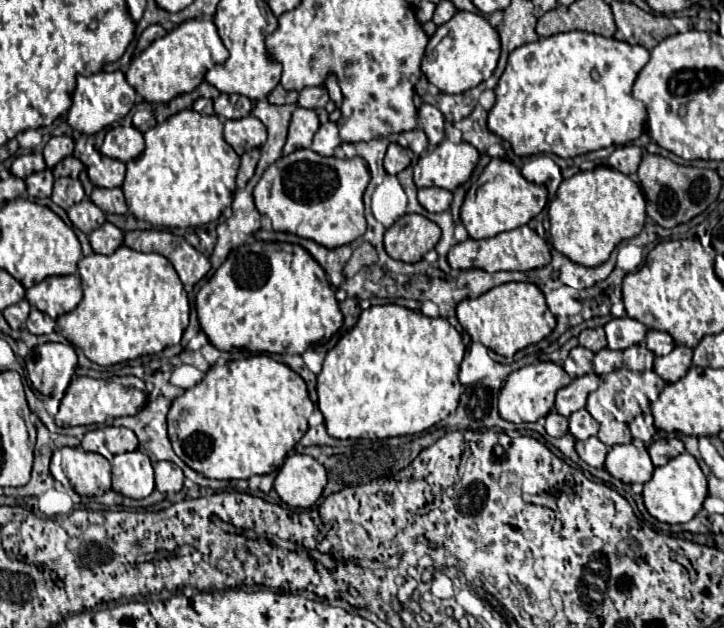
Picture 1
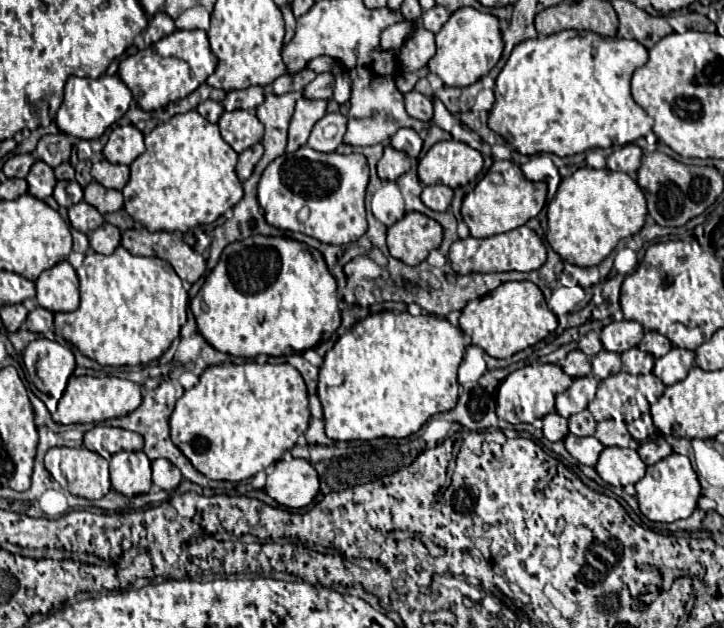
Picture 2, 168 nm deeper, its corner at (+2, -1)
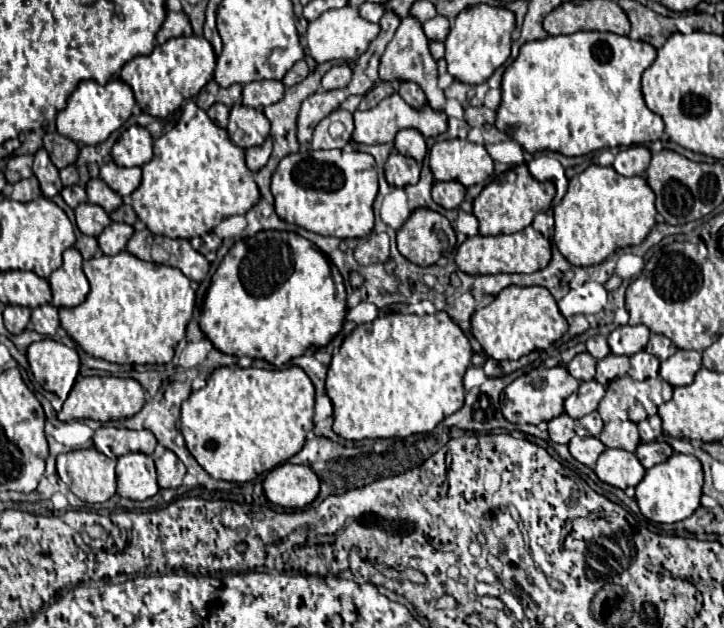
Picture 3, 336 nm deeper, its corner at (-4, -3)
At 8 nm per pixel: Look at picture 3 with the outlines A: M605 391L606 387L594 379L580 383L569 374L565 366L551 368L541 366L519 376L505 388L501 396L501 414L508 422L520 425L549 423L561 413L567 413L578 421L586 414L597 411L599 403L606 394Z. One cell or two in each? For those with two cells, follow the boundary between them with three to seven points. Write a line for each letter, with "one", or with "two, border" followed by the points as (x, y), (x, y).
A: two, border (580, 383), (564, 400), (564, 412)

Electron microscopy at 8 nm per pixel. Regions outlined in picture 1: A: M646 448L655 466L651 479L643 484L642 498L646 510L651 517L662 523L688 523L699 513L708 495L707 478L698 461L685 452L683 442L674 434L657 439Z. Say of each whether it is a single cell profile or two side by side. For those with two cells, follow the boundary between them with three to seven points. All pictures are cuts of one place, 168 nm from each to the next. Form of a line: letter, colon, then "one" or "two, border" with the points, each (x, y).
A: two, border (684, 452), (670, 458), (661, 466), (655, 467)

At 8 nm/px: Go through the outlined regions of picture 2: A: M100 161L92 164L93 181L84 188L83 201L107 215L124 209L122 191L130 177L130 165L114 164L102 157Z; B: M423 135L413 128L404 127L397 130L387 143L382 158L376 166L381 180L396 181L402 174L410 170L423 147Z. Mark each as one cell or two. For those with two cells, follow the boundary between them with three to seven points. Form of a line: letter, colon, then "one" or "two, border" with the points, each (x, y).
A: two, border (93, 180), (106, 187), (121, 191)
B: two, border (387, 143), (395, 149), (404, 151), (414, 160)

